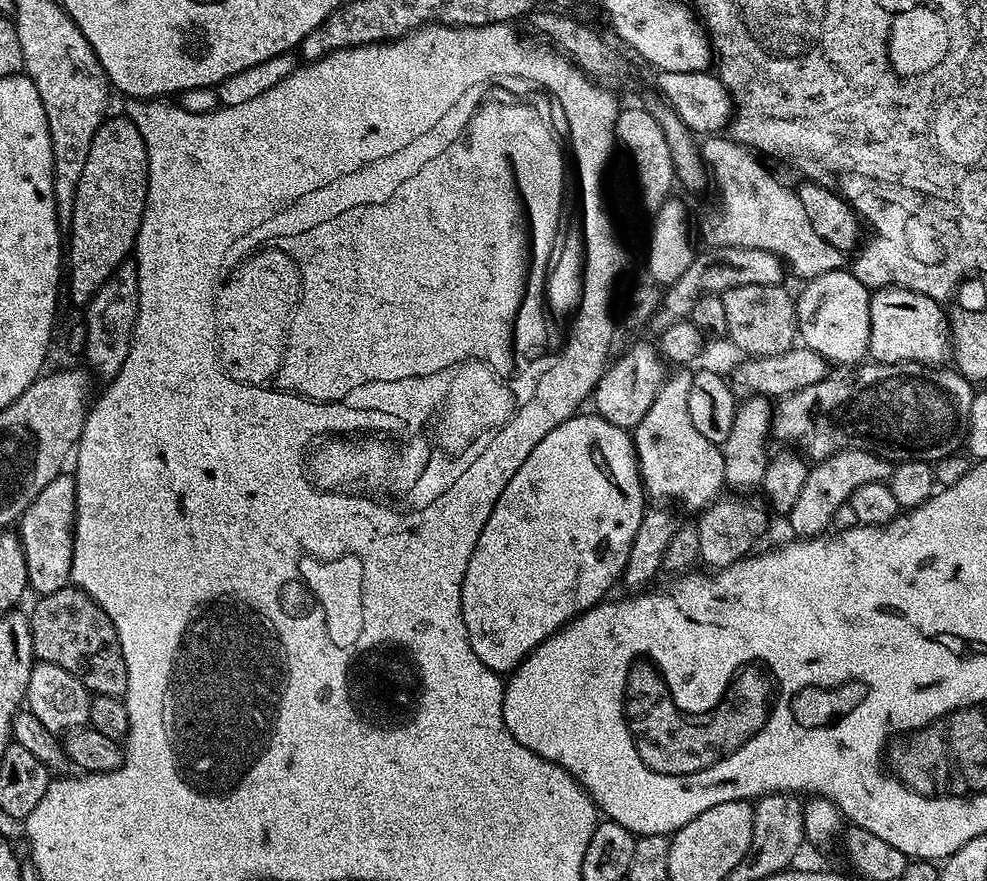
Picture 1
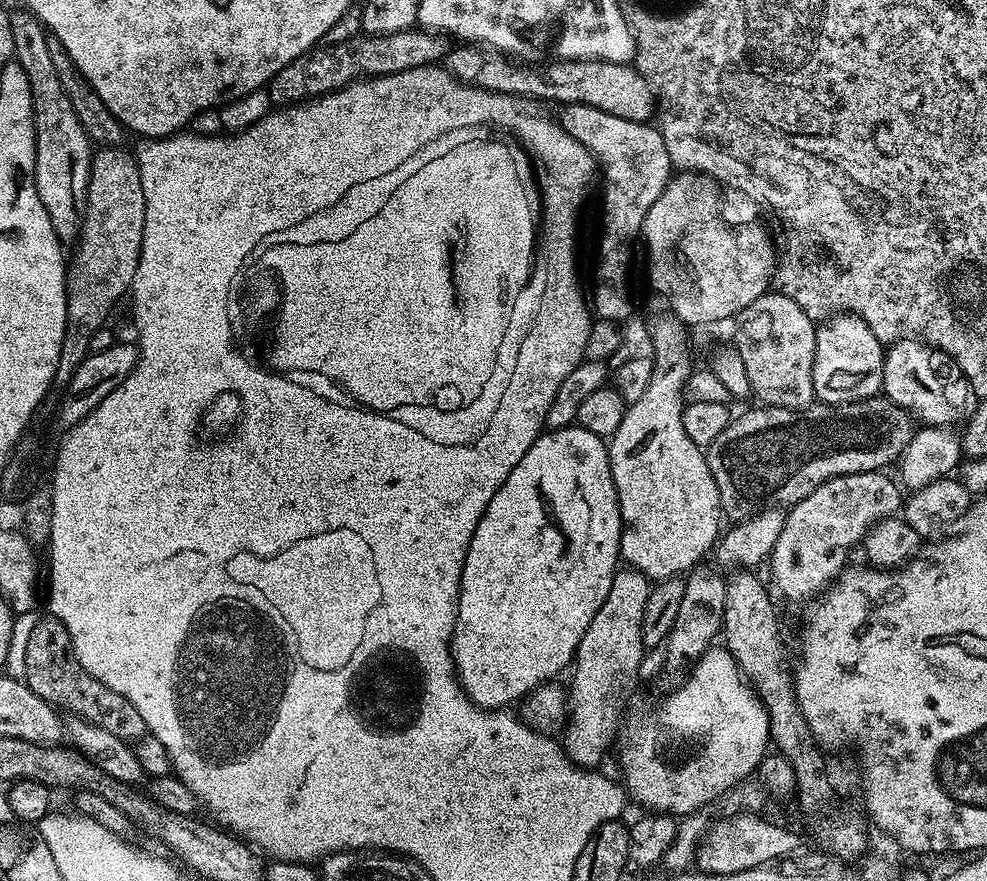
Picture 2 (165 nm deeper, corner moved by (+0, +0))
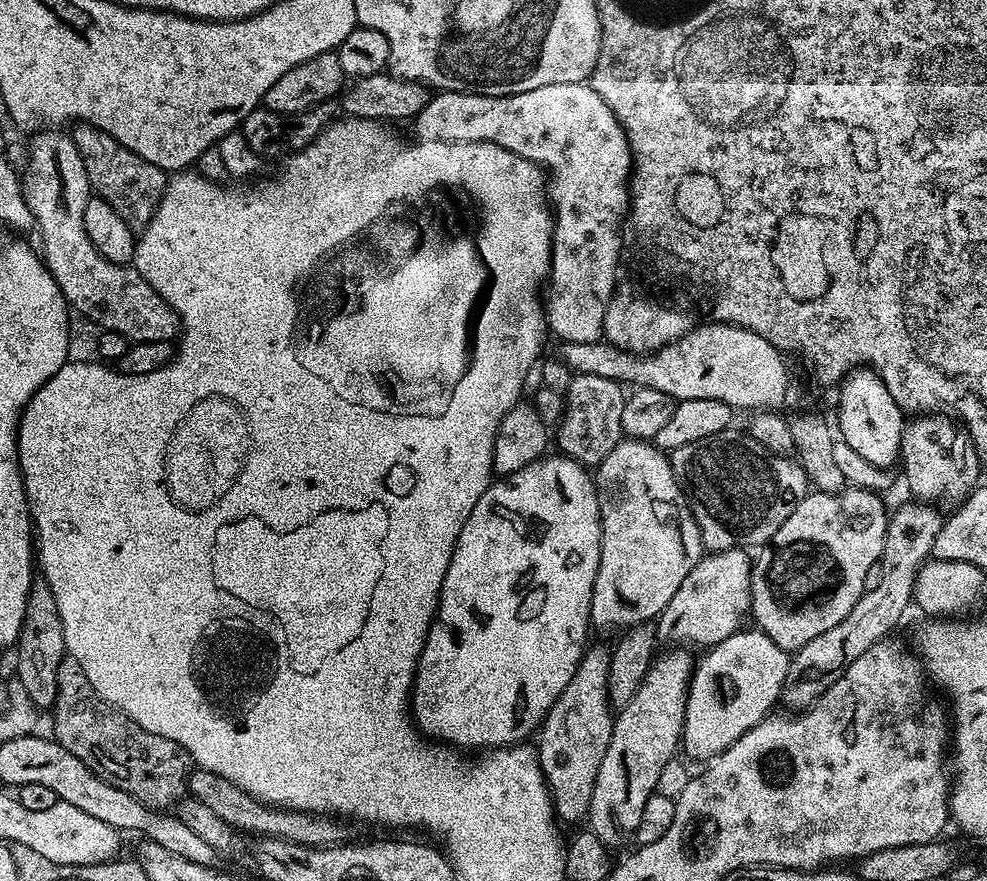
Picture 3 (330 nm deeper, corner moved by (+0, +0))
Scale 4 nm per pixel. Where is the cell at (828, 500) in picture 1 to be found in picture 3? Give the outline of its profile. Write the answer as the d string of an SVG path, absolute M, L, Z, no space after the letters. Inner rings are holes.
M851 486L835 494L813 491L804 497L794 514L790 514L790 518L778 526L778 534L774 534L774 538L761 551L765 552L755 557L750 616L756 619L755 627L765 632L783 652L794 653L806 646L806 642L818 638L818 634L834 630L834 626L838 626L838 622L842 622L842 618L854 610L854 602L864 595L866 585L879 565L888 533L890 512L884 509L883 502L876 496L879 495L871 488Z

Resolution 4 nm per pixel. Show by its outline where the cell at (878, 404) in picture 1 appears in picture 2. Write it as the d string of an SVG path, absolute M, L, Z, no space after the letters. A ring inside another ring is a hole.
M884 394L871 396L868 400L858 400L854 404L826 404L823 402L813 402L807 408L775 408L773 406L755 406L749 412L744 412L741 416L733 415L728 421L726 430L722 430L722 434L718 434L718 438L714 438L712 444L707 445L706 455L708 457L708 465L710 466L710 474L714 474L714 482L720 491L720 506L725 517L729 516L729 521L743 522L752 517L754 505L752 500L761 500L759 503L764 506L791 506L799 502L802 498L806 498L814 490L818 490L818 486L822 486L827 480L833 480L839 476L845 476L850 472L878 472L887 469L887 464L895 465L908 443L912 441L914 431L913 413L907 412L905 408L900 408L893 400L888 399Z

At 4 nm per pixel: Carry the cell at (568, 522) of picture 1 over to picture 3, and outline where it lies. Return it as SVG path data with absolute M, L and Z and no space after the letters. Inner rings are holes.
M563 454L545 455L543 458L535 460L533 464L522 466L522 470L512 472L503 478L493 479L488 485L487 490L482 494L482 498L478 498L478 506L474 506L474 510L470 510L470 518L466 518L466 526L462 526L462 534L458 534L458 542L454 546L454 554L450 566L446 570L446 578L442 582L442 590L440 591L440 607L438 609L438 622L433 623L432 628L428 631L428 637L424 643L424 649L420 655L420 662L416 665L416 681L412 684L412 699L410 701L410 715L419 731L425 737L435 738L437 741L443 742L445 745L451 746L456 750L465 750L464 748L480 748L476 750L491 750L493 748L507 748L511 745L527 741L528 735L535 733L543 724L546 714L550 710L550 706L554 706L554 702L558 698L558 694L562 694L562 690L566 690L566 682L570 682L570 678L574 678L576 667L580 665L580 660L584 657L586 649L589 647L588 632L590 633L590 625L592 623L592 615L590 614L590 606L592 605L592 595L594 594L594 578L598 574L598 562L600 561L600 543L602 542L602 526L600 525L600 499L596 493L596 485L593 477L590 475L589 469L580 464L571 457Z

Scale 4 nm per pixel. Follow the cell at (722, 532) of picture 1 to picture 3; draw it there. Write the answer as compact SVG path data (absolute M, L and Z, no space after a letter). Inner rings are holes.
M668 650L653 659L650 670L638 686L634 698L626 702L624 708L615 713L610 734L610 746L606 746L606 754L602 757L602 766L598 766L598 778L594 778L594 790L590 794L587 823L590 830L610 850L623 846L627 840L633 839L638 822L642 818L642 806L657 791L656 783L664 776L672 755L678 752L684 735L684 715L688 701L688 686L692 683L694 671L693 653L688 650Z

